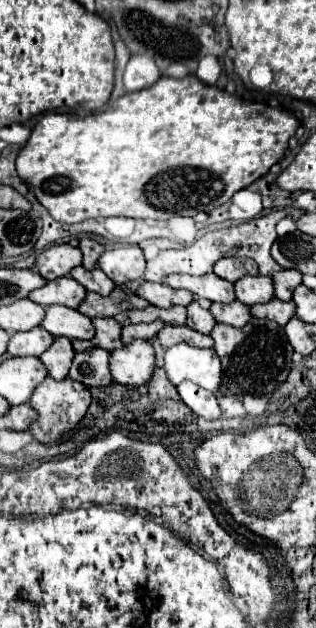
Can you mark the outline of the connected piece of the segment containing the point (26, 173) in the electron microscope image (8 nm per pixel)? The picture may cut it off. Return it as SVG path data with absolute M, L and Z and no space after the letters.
M162 76L154 86L138 90L138 92L128 92L128 94L124 94L116 100L116 106L110 106L110 108L106 108L102 112L96 112L96 114L88 114L88 116L60 114L60 112L44 114L38 120L38 124L34 126L32 136L26 142L26 146L20 150L20 154L16 158L16 170L18 170L18 176L32 188L38 202L58 222L76 224L76 222L82 222L82 220L88 220L88 218L113 216L125 216L136 218L136 220L148 220L148 218L170 220L174 216L196 216L198 212L210 212L210 210L230 202L230 198L238 190L250 186L254 180L264 176L284 156L284 152L288 148L288 140L296 134L298 126L300 126L300 120L294 116L294 112L284 110L282 106L272 108L264 102L250 102L250 100L238 98L234 94L228 94L226 90L220 90L218 86L208 86L208 84L200 82L196 76L186 76L186 78L180 78L180 80Z

